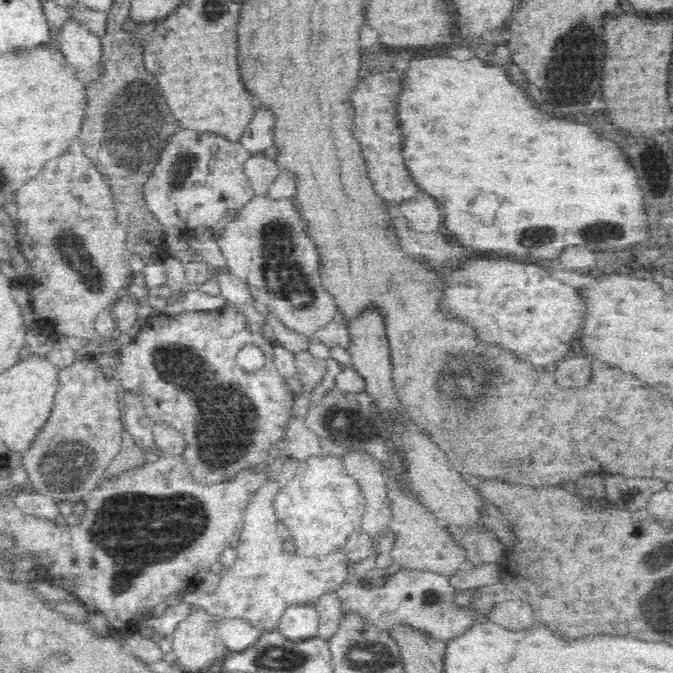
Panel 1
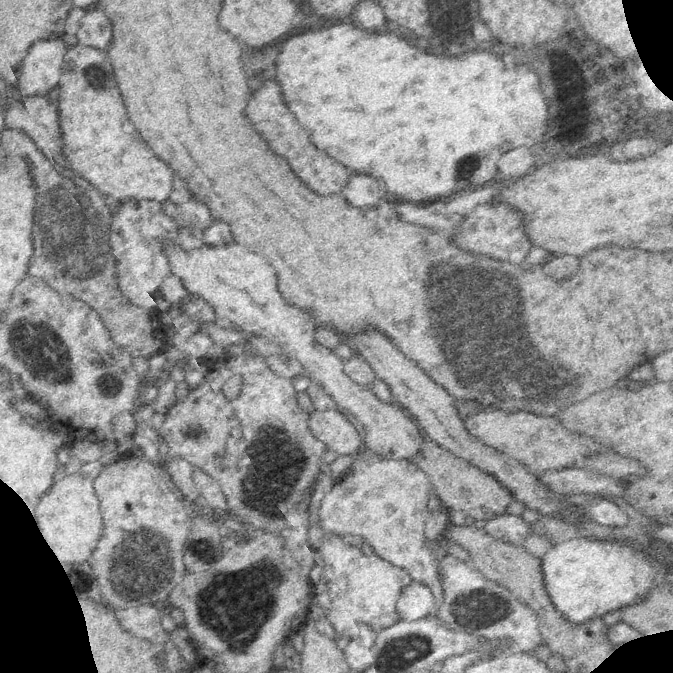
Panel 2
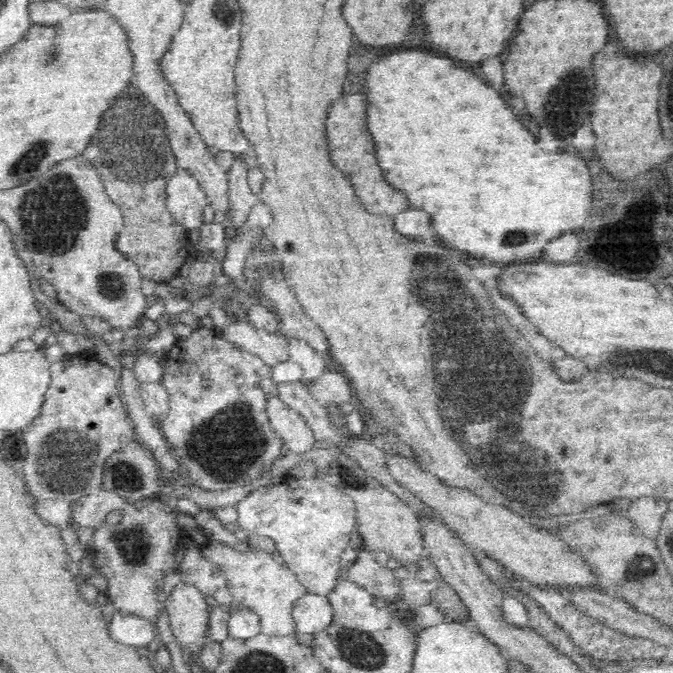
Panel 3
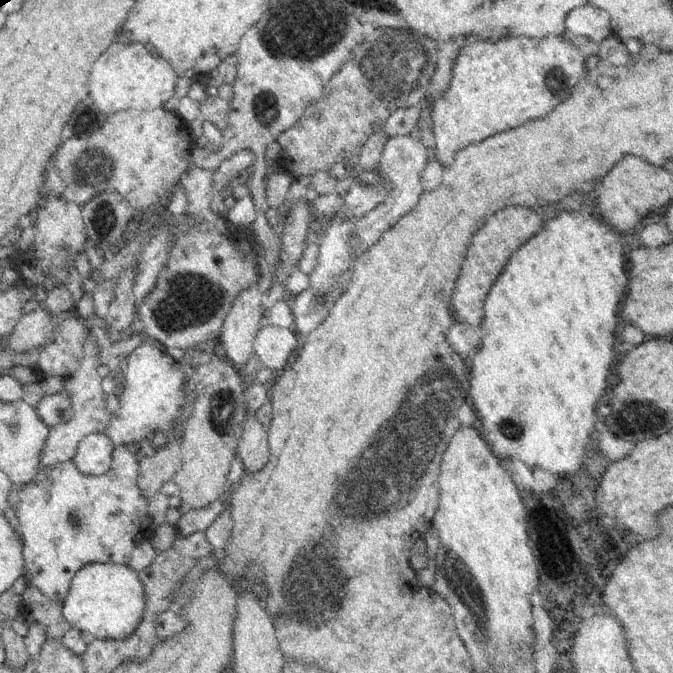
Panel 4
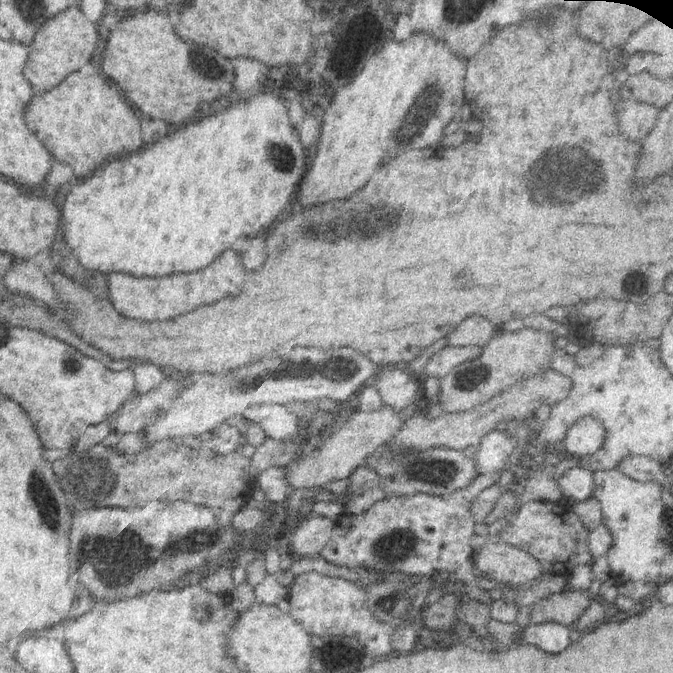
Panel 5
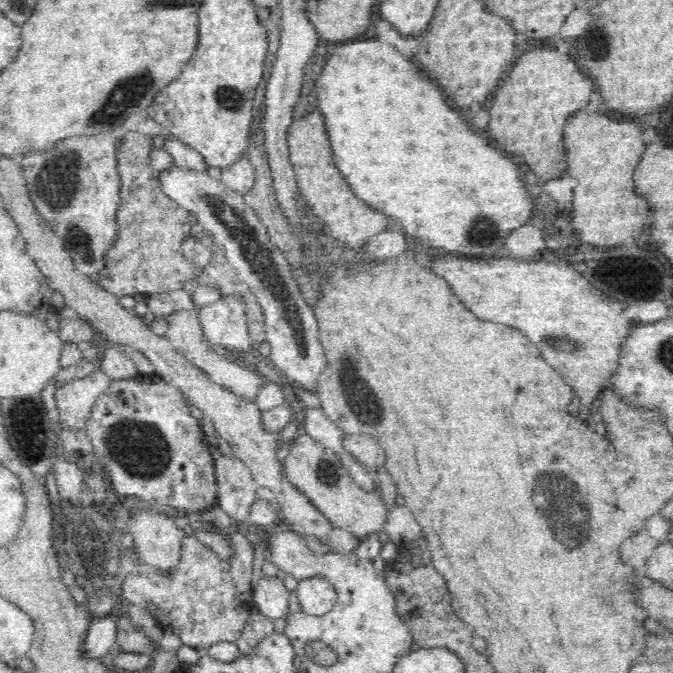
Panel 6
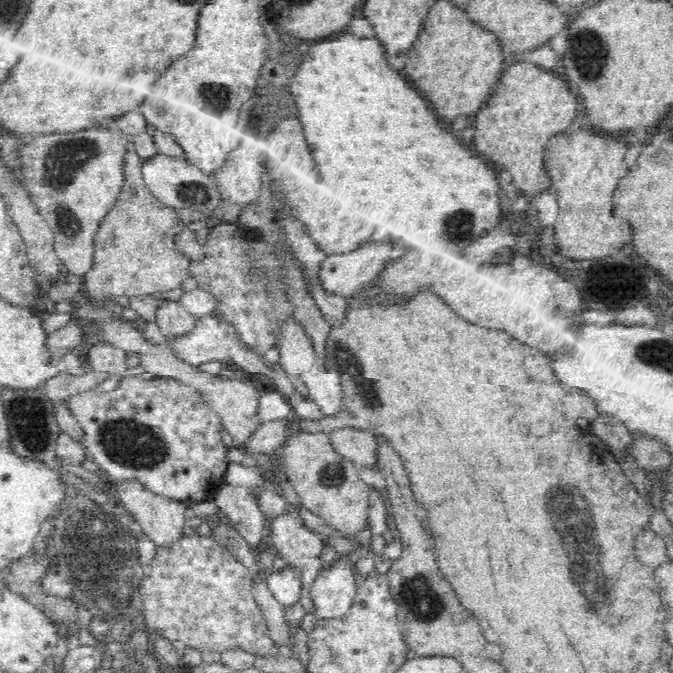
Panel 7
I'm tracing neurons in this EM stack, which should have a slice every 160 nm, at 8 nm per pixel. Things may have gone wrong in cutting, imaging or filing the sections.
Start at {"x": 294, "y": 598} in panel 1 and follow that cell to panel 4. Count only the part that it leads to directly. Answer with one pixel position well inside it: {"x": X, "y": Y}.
{"x": 83, "y": 388}

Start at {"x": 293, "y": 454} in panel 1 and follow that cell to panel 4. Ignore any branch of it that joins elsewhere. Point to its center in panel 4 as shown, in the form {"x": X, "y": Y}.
{"x": 238, "y": 335}

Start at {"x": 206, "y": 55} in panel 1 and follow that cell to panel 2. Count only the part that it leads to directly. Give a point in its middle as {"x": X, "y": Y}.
{"x": 97, "y": 135}

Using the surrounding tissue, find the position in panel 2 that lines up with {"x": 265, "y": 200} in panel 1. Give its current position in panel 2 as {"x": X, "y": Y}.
{"x": 214, "y": 232}

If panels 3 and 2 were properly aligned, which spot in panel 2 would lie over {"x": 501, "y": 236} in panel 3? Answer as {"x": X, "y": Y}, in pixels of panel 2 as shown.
{"x": 445, "y": 173}

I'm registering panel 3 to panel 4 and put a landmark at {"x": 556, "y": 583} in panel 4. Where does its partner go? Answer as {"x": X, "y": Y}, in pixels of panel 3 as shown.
{"x": 661, "y": 276}

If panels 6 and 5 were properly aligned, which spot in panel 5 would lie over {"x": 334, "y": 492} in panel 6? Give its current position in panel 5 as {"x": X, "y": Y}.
{"x": 489, "y": 382}

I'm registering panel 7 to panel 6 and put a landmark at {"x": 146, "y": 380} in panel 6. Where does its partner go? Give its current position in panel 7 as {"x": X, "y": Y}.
{"x": 156, "y": 382}

